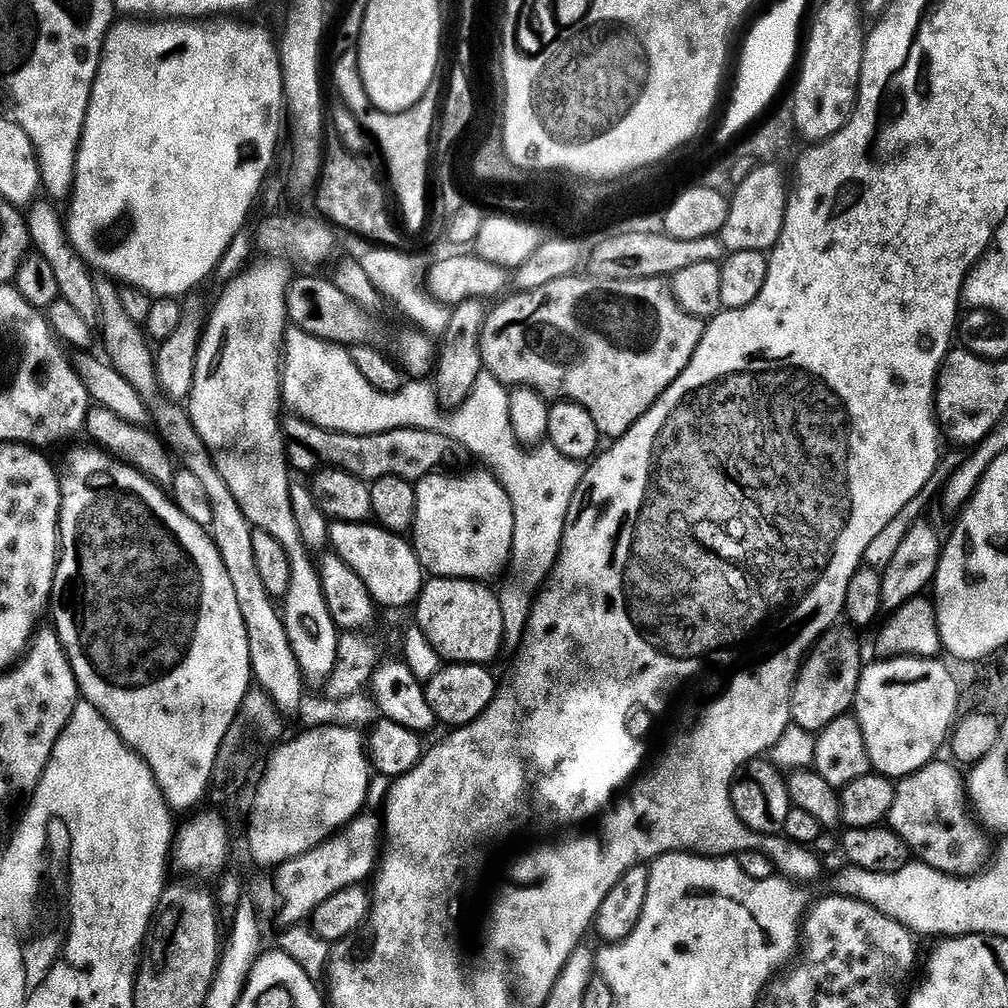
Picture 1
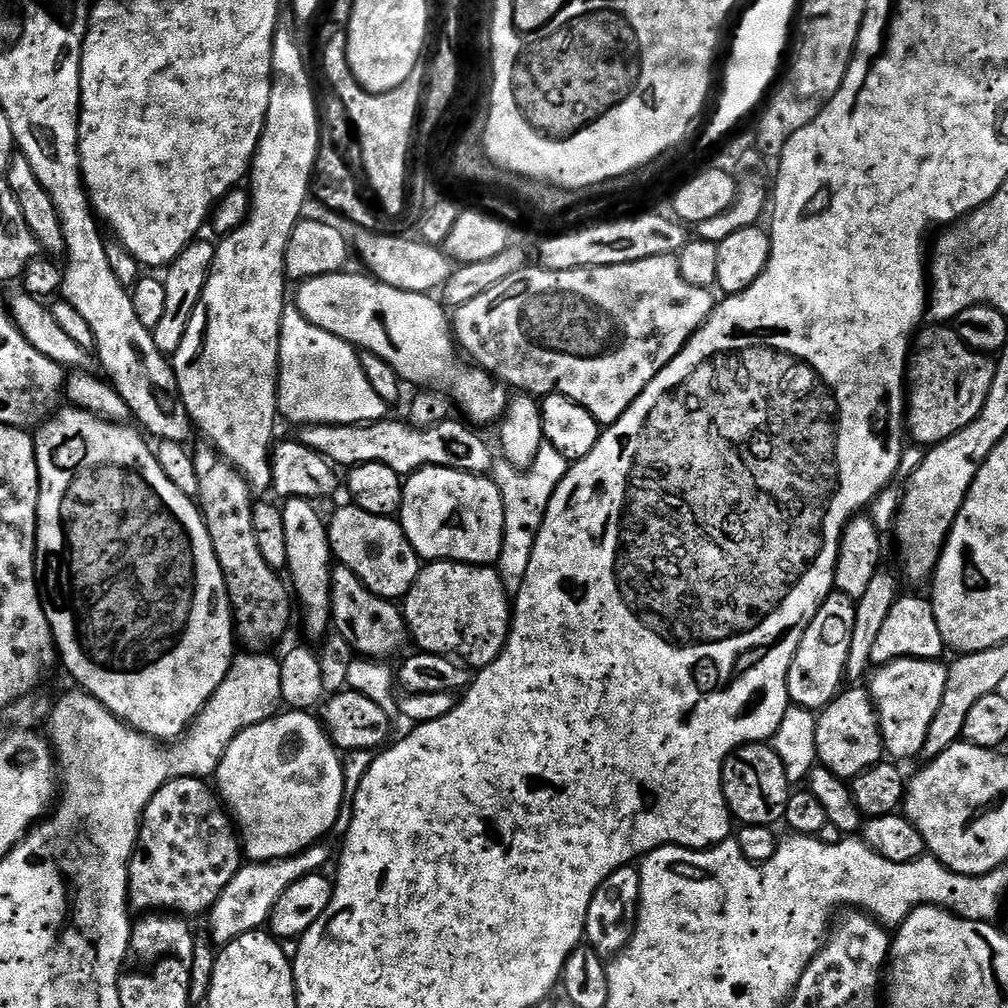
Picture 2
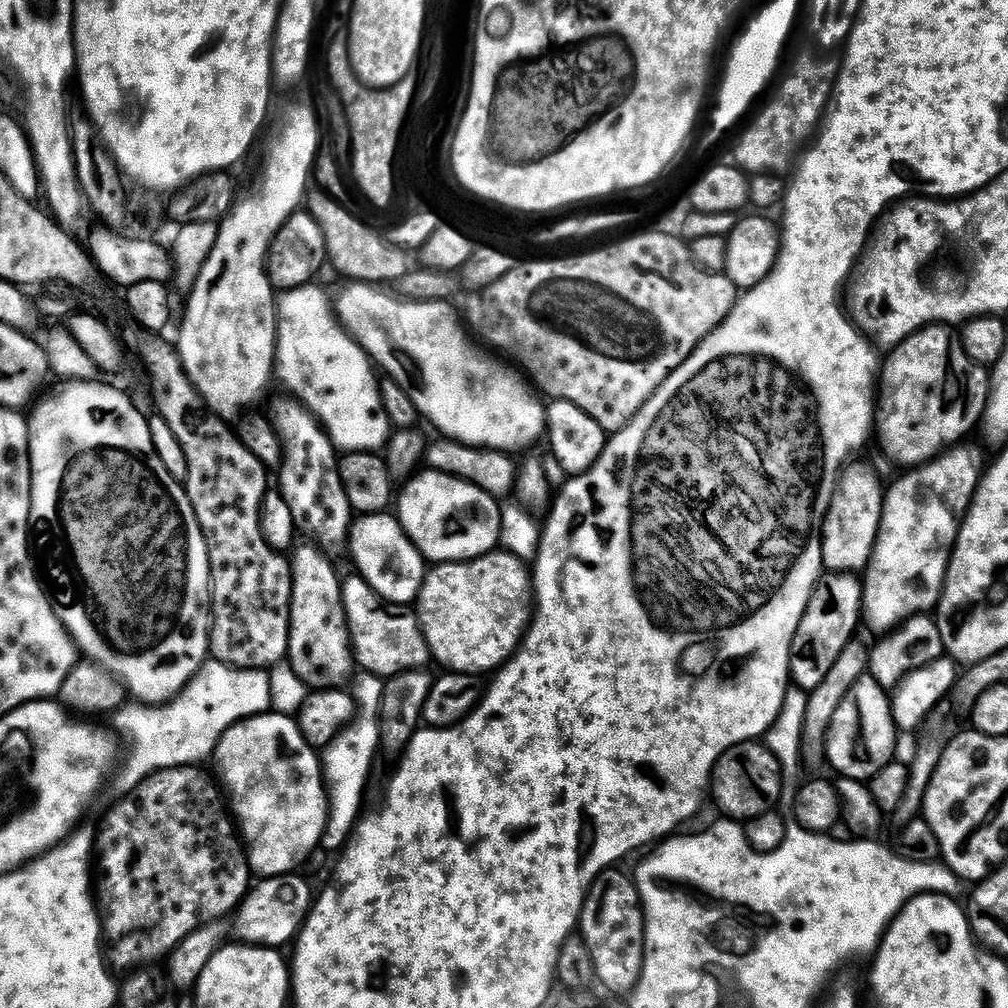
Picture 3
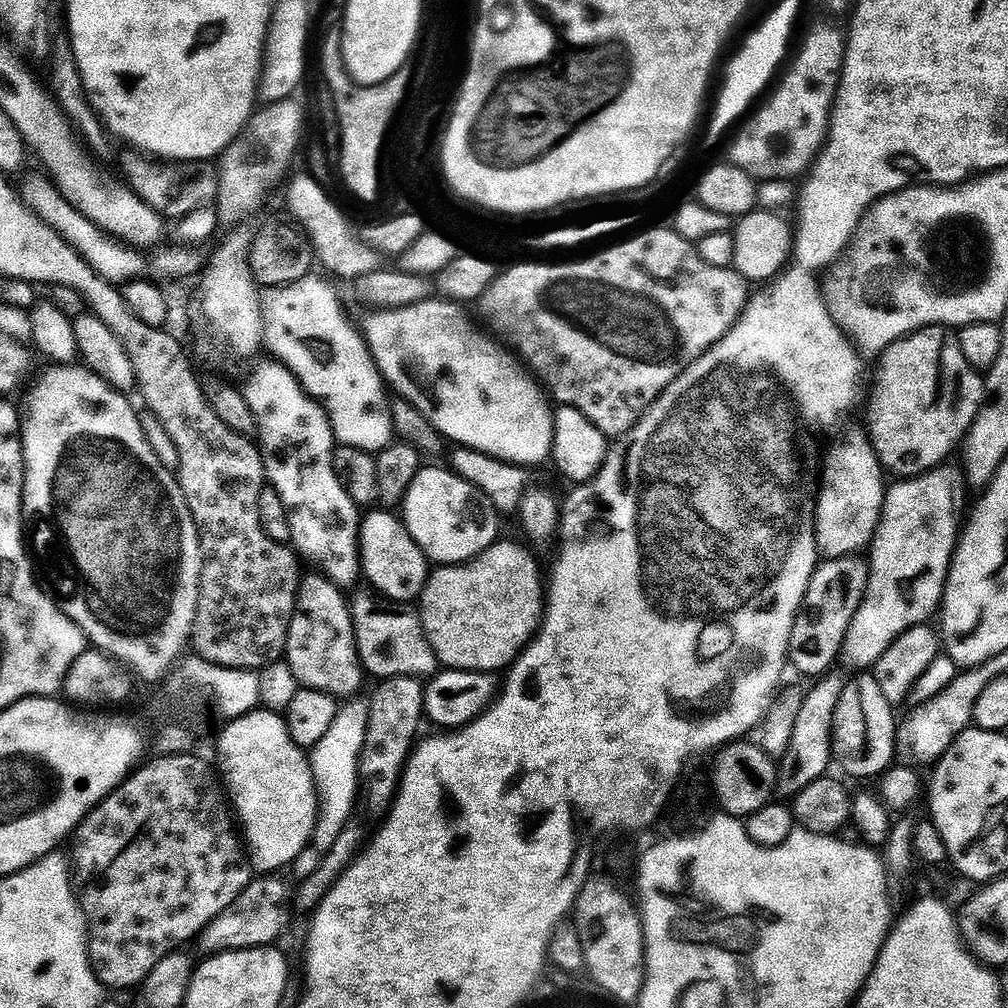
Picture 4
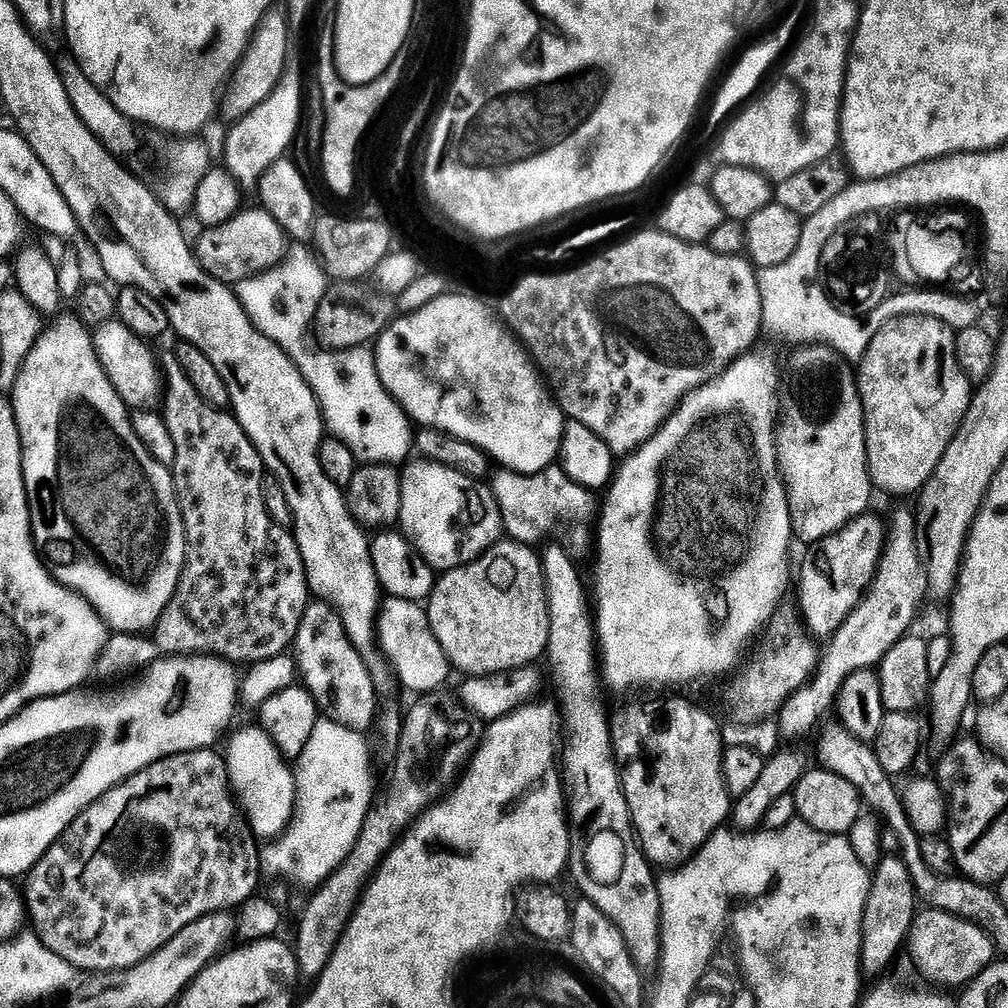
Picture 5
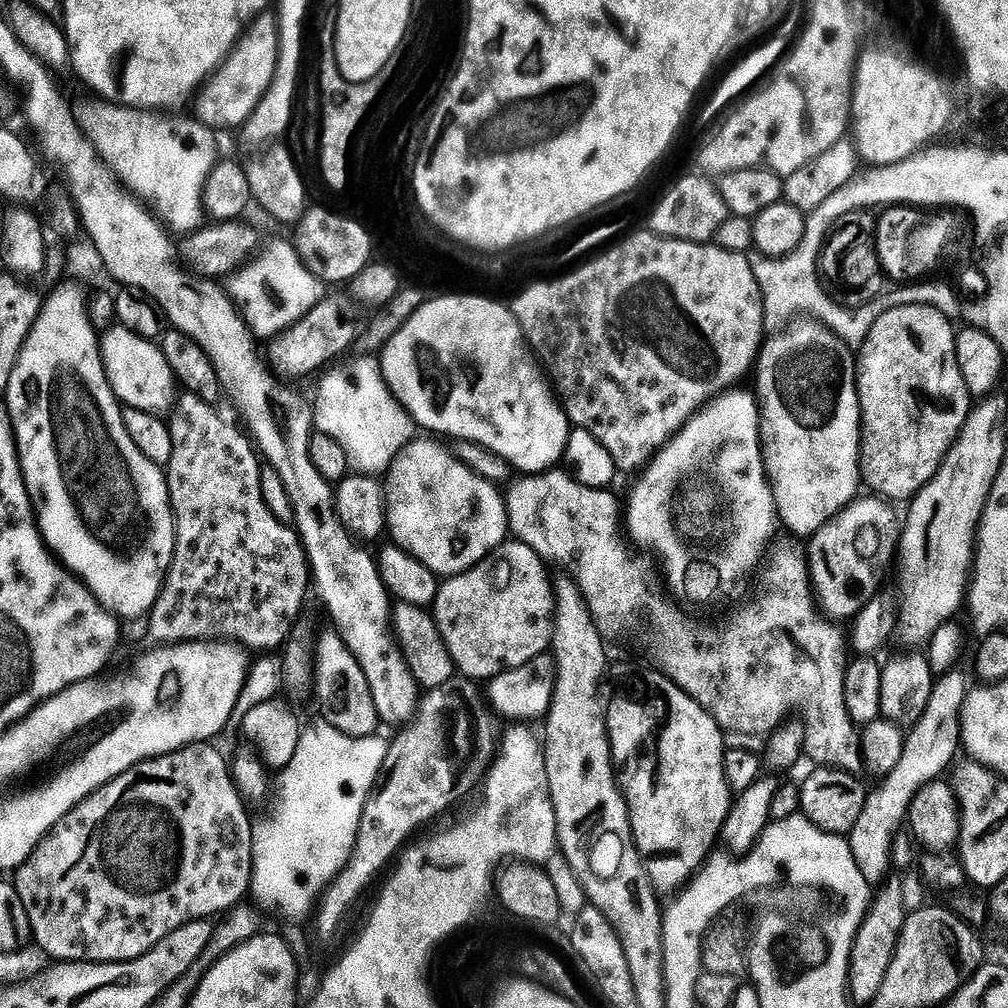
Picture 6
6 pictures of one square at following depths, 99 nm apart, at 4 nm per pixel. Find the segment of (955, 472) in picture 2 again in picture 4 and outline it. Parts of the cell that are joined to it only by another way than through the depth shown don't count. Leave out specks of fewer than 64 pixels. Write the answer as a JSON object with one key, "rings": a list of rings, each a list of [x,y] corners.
{"rings":[[[933,470],[925,472],[923,476],[913,476],[911,478],[901,479],[896,485],[889,487],[884,493],[884,511],[880,513],[880,524],[876,528],[876,535],[870,544],[872,550],[872,560],[870,559],[870,567],[868,570],[868,588],[864,592],[864,600],[860,604],[859,610],[854,614],[854,618],[850,622],[850,630],[844,639],[844,649],[842,651],[842,660],[845,660],[850,667],[856,668],[852,670],[868,670],[876,665],[878,658],[882,658],[882,654],[886,654],[886,650],[890,650],[890,646],[898,637],[906,630],[918,628],[929,623],[928,620],[932,615],[937,615],[938,609],[941,607],[944,598],[944,586],[948,582],[948,570],[952,566],[952,558],[956,551],[958,543],[958,528],[956,532],[956,496],[952,493],[952,480],[944,473],[944,470]]]}

